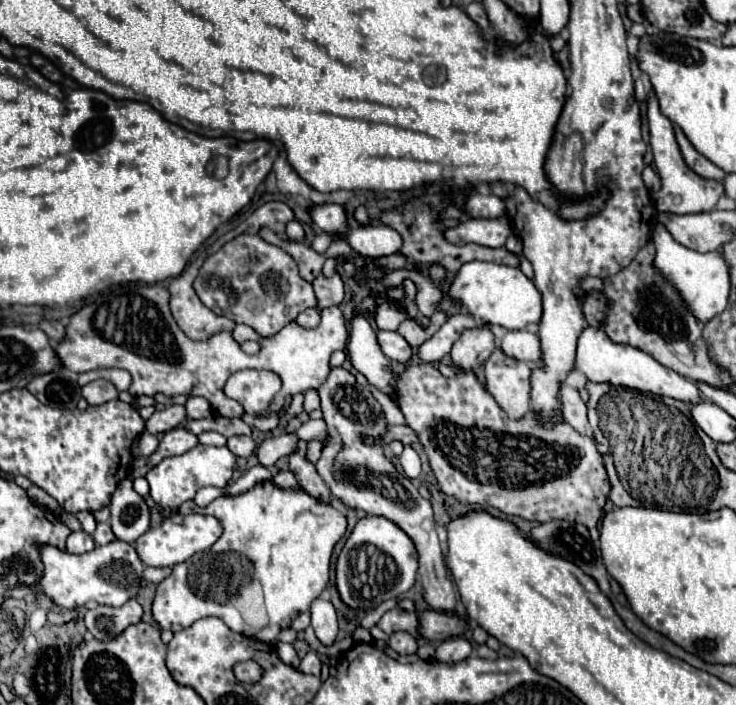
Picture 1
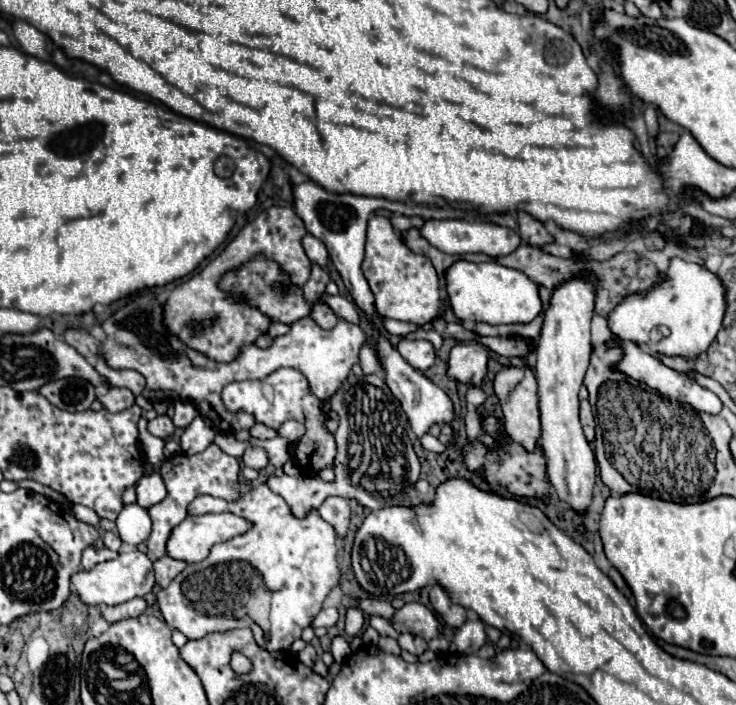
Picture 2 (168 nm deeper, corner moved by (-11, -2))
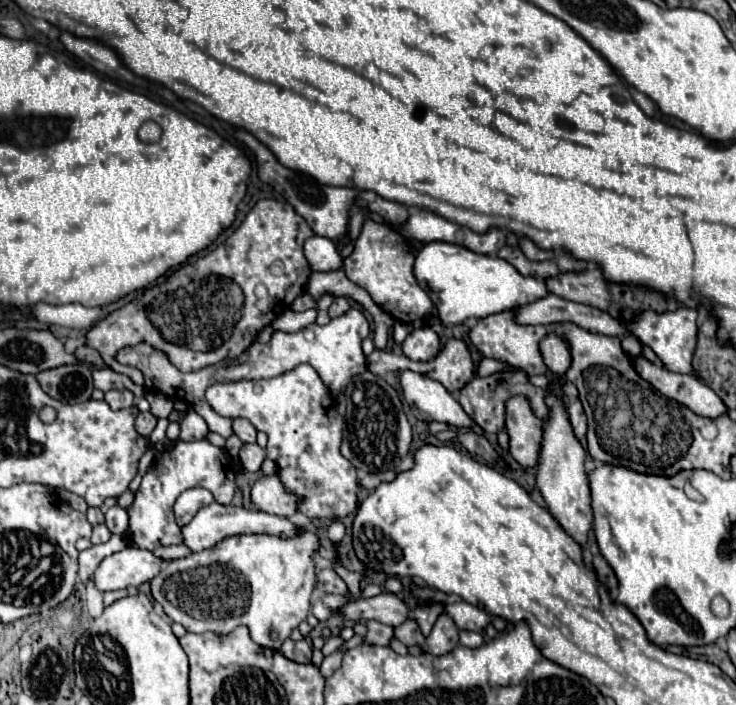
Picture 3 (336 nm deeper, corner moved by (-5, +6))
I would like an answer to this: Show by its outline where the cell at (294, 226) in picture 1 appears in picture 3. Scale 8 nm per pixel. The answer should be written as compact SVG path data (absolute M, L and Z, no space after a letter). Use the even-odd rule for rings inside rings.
M312 235L310 239L306 239L304 255L312 271L334 271L342 265L342 257L334 241L320 237L320 235Z

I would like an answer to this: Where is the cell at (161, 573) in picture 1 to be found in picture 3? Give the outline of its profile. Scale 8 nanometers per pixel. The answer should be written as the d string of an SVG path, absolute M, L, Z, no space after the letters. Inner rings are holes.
M168 545L168 547L158 547L156 551L154 551L154 555L158 557L158 559L166 559L166 563L168 561L174 561L174 559L180 559L180 557L186 557L186 555L190 555L192 551L186 547L186 545Z

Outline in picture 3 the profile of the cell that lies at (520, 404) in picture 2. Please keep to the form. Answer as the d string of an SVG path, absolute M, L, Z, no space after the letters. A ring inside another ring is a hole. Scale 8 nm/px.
M526 397L506 401L506 433L510 437L510 455L522 467L536 467L544 421L538 419Z

